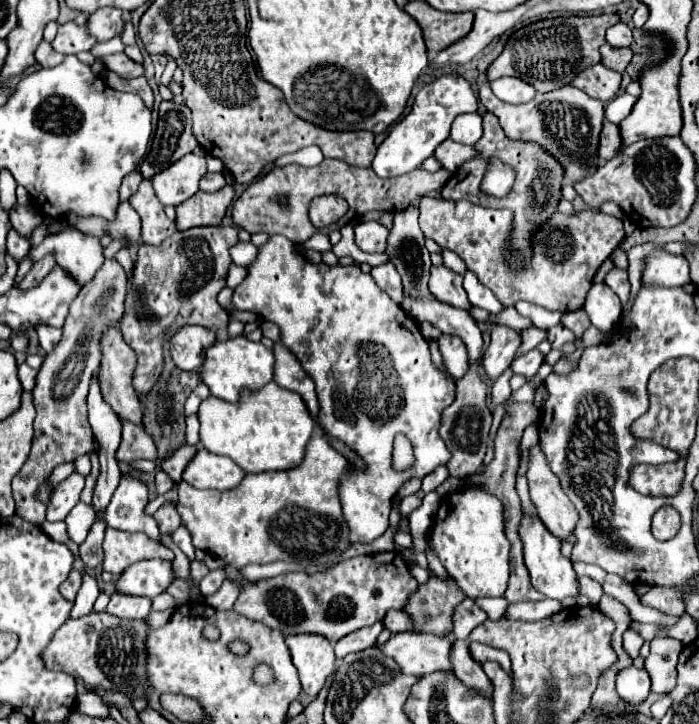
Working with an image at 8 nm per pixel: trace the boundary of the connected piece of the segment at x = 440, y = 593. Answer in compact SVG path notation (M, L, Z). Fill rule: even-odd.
M434 573L426 585L410 597L406 605L406 613L414 619L414 631L418 633L434 633L434 635L448 635L452 627L452 613L458 603L464 601L464 593L452 581L442 581Z

